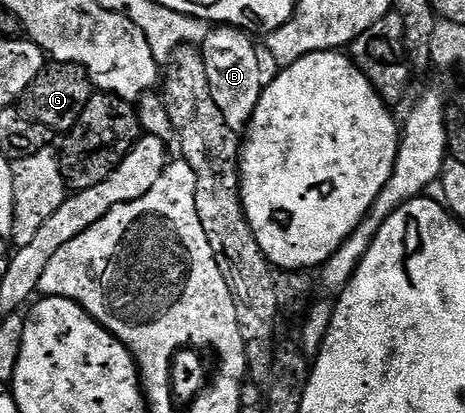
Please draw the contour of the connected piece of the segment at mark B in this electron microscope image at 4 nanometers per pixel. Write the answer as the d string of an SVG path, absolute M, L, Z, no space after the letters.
M218 25L211 30L205 42L200 45L202 60L208 69L208 85L212 89L212 101L216 101L220 114L224 116L224 122L228 129L239 133L245 132L252 121L252 113L262 96L264 78L262 79L262 63L258 60L258 51L247 32L229 25Z

